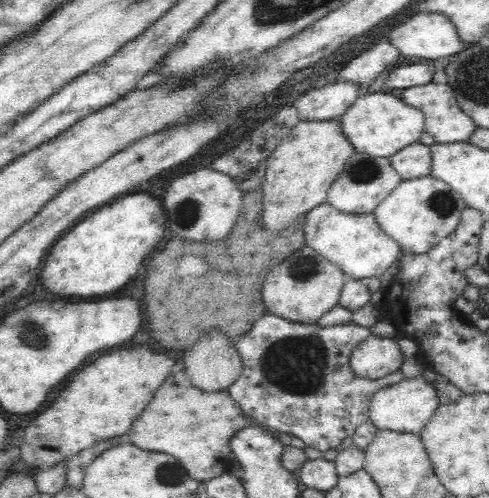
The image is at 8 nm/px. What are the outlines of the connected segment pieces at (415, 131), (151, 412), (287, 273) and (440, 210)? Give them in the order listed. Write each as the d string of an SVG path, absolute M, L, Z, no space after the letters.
M370 92L360 94L340 116L342 132L356 153L370 157L389 158L414 142L418 142L425 131L425 115L420 109L407 105L397 93Z
M184 372L170 374L156 390L154 398L142 410L128 430L129 442L142 450L166 452L177 458L188 474L198 482L208 482L222 474L228 454L230 438L241 428L251 424L245 412L233 401L227 390L206 392L192 386Z
M304 245L268 272L262 288L262 301L267 312L292 322L314 324L340 300L346 275L335 264Z
M431 175L402 180L389 195L373 214L380 228L401 246L402 253L422 254L430 250L454 232L467 208L460 194Z

